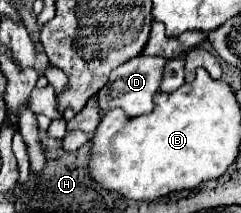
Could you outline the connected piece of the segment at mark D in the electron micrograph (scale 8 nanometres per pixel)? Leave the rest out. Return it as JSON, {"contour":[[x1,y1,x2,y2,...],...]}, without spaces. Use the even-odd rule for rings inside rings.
{"contour":[[139,56,133,58,119,68,115,68,107,80,107,84,99,90,99,106,107,112,113,108,123,108,127,116,139,116,139,114,149,114,153,112,153,96,159,92,161,86,161,76,165,72,167,60,161,56]]}

